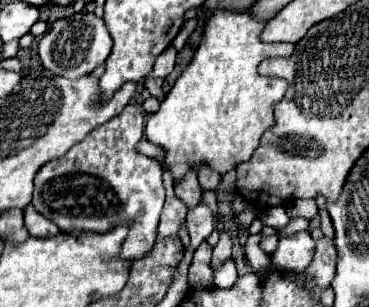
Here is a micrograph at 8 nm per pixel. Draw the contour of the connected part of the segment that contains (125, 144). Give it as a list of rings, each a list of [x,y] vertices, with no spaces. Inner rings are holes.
[[[126,105],[126,109],[118,117],[114,117],[114,119],[106,121],[104,125],[100,125],[98,129],[94,129],[94,133],[90,133],[82,143],[74,145],[74,149],[70,149],[68,153],[64,153],[58,159],[42,165],[42,169],[34,177],[32,205],[38,209],[38,213],[42,213],[50,221],[54,221],[66,233],[80,233],[80,229],[104,233],[104,231],[110,231],[110,225],[114,227],[114,225],[122,223],[124,219],[136,219],[136,223],[130,225],[130,235],[126,237],[126,241],[120,249],[120,257],[130,259],[130,261],[144,257],[152,249],[154,239],[156,239],[156,229],[158,229],[162,205],[165,201],[165,189],[162,187],[160,161],[140,155],[136,151],[136,143],[142,137],[144,137],[142,109],[138,105]],[[140,211],[144,211],[144,215],[136,217]]]

